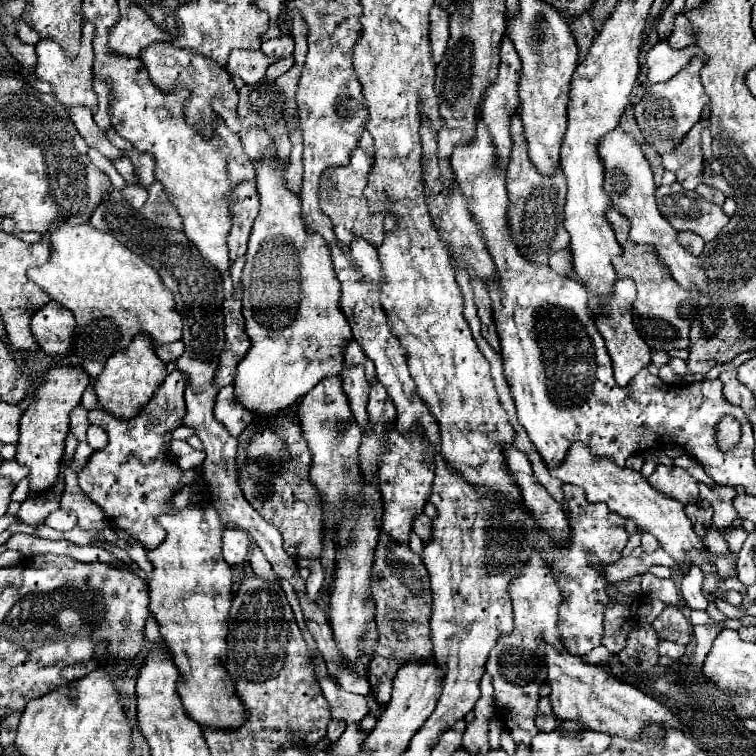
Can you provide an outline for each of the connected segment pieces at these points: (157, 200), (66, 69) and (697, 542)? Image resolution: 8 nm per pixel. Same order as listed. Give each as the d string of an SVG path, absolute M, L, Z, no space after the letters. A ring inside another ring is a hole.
M158 180L148 186L148 200L140 208L140 214L148 220L162 224L162 226L182 230L182 220L180 220L176 208L170 204L170 200L168 200L168 196Z
M90 22L84 24L82 28L82 46L80 46L80 54L74 60L66 60L66 56L60 50L60 44L56 40L40 40L36 44L36 52L38 52L38 68L36 68L36 76L44 82L52 84L54 96L60 104L72 108L72 106L86 106L88 110L96 110L96 92L92 90L92 60L94 60L94 52L92 52L92 38L94 38L94 26Z
M574 444L574 448L570 448L568 458L562 466L558 468L550 468L550 474L554 478L560 478L562 482L568 484L576 484L580 488L586 490L588 502L598 504L604 502L612 512L632 520L642 532L652 534L660 546L674 558L674 562L678 564L680 572L686 574L692 566L698 566L704 572L704 594L708 602L714 602L714 592L720 586L720 578L718 578L718 568L714 562L710 562L708 558L702 556L702 552L706 550L702 538L694 532L694 526L690 522L690 518L684 512L684 506L680 502L668 500L666 496L662 496L662 492L654 490L648 480L630 470L630 468L620 468L614 464L614 460L594 460L594 456L590 456L590 450L586 450L584 444ZM690 554L690 558L686 558Z

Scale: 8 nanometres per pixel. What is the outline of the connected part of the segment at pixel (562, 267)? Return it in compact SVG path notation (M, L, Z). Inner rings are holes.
M560 250L560 252L552 252L550 254L550 268L558 274L570 276L570 278L578 278L576 272L572 270L572 262L570 262L570 254L568 250Z

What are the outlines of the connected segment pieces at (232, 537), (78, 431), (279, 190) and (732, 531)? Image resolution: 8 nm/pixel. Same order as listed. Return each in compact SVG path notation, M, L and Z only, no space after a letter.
M226 528L222 534L222 552L230 566L240 566L248 558L250 536L240 528Z
M76 406L70 414L70 432L76 436L78 442L86 440L86 430L88 430L88 418L86 418L88 410L84 410L82 406Z
M264 158L256 166L260 212L254 220L254 228L248 242L246 266L242 272L242 312L246 320L246 334L252 340L250 354L238 364L234 378L234 394L240 398L244 408L256 414L256 418L268 418L278 414L282 408L296 404L298 398L306 396L318 380L338 376L344 368L344 348L352 342L352 332L346 316L340 310L340 282L336 278L330 248L322 236L308 234L300 198L286 190L282 160Z
M734 526L720 528L718 534L726 540L726 544L728 544L728 548L730 548L732 552L740 552L740 548L742 548L746 536L748 536L748 532L746 532L742 526L738 526L738 528L734 528Z

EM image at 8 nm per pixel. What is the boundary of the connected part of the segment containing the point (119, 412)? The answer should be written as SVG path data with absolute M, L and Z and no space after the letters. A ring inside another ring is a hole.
M136 336L126 350L120 350L106 360L102 374L94 380L94 392L98 396L98 404L108 414L118 420L130 420L152 400L164 378L166 364L150 348L150 340L146 340L146 336Z

